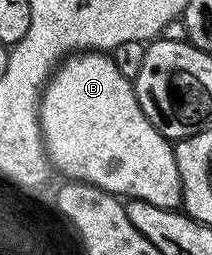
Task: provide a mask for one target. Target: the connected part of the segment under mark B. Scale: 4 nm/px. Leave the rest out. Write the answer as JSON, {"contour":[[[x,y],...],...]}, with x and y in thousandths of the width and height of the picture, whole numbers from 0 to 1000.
{"contour":[[[467,200],[344,208],[245,282],[189,380],[189,518],[208,529],[208,588],[241,651],[325,706],[420,718],[552,773],[708,788],[708,804],[844,816],[868,745],[840,694],[816,565],[708,490],[689,443],[651,412],[627,314],[557,286],[524,212]]]}

